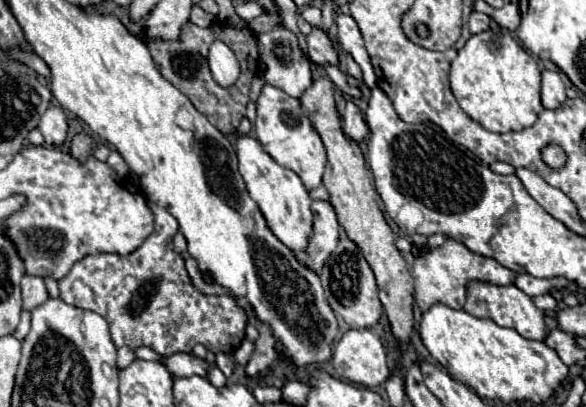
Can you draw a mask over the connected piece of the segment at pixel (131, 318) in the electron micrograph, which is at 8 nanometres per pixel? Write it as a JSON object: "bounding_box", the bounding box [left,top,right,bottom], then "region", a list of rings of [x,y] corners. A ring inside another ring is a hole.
{"bounding_box":[58,200,246,356],"region":[[[148,200],[148,206],[154,212],[156,228],[140,250],[128,256],[86,256],[72,266],[68,276],[58,280],[60,300],[100,314],[110,326],[116,348],[128,346],[136,350],[148,346],[162,356],[192,352],[196,344],[204,344],[210,352],[236,350],[244,340],[246,312],[230,296],[202,294],[190,282],[184,258],[172,246],[172,238],[178,232],[176,218],[152,200]]]}

